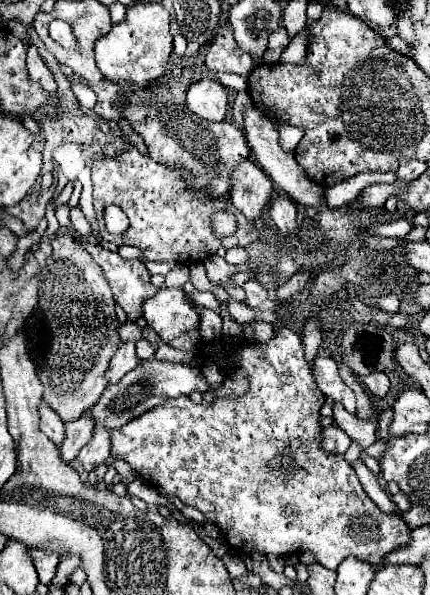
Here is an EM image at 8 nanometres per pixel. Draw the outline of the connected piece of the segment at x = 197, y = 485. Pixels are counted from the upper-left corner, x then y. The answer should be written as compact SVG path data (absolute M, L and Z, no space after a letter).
M278 327L274 339L266 345L214 339L212 343L204 343L202 351L218 365L232 363L246 369L250 391L238 399L214 399L210 405L196 405L186 395L168 399L164 405L158 405L112 431L110 457L114 461L124 459L146 483L152 483L168 497L176 497L184 505L202 511L206 521L216 523L226 533L228 543L240 549L238 553L248 553L252 549L262 555L312 551L320 565L336 569L350 555L368 563L382 563L388 551L410 541L410 529L404 519L400 515L382 513L376 507L376 503L364 493L354 469L344 461L344 457L328 455L320 449L322 429L318 421L324 395L318 391L308 361L304 359L302 339L292 329Z

